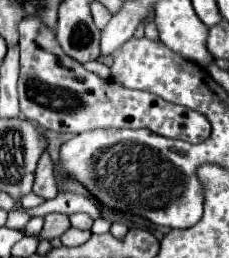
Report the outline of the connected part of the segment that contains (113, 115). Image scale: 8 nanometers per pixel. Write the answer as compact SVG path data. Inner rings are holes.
M27 17L19 25L21 47L21 77L19 103L25 119L37 121L43 129L61 133L83 133L89 129L149 129L157 135L201 143L209 137L209 121L183 105L169 103L153 93L127 89L113 79L101 79L87 71L75 59L69 59L55 39L55 33L37 17Z

